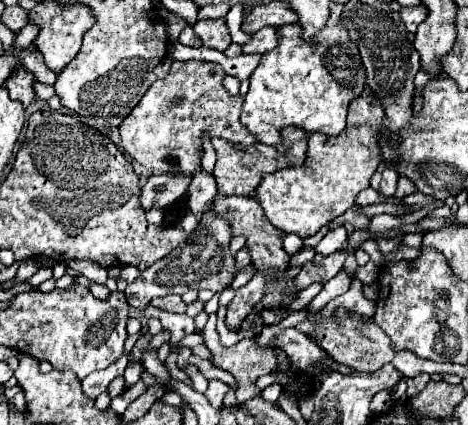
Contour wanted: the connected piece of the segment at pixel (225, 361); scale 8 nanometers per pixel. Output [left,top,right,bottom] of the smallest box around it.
[202,315,278,403]

